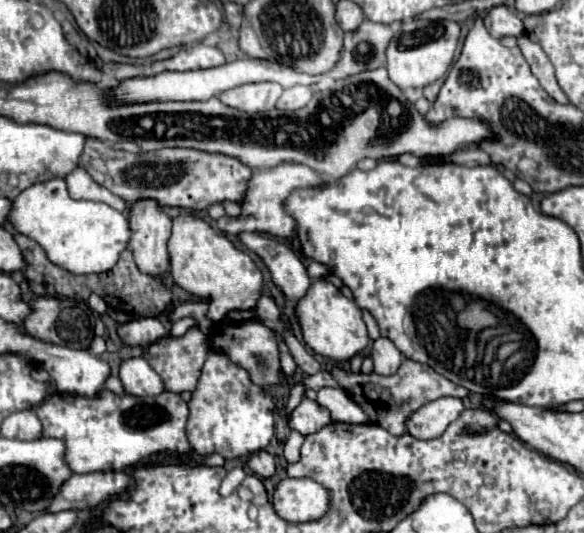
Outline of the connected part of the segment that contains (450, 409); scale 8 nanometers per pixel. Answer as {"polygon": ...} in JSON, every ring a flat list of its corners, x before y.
{"polygon":[[437,398,419,408,407,420,407,432,419,440,433,440,445,432,445,428,461,416,465,410,461,398]]}

